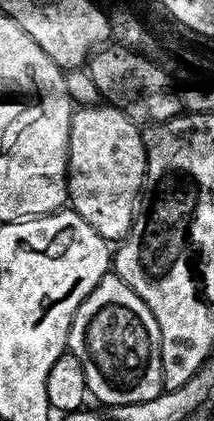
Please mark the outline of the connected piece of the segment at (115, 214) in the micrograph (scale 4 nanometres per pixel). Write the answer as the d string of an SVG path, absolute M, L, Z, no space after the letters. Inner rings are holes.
M106 102L79 107L70 118L70 162L66 165L68 204L108 242L121 242L130 233L146 177L146 147L137 126L123 109Z

